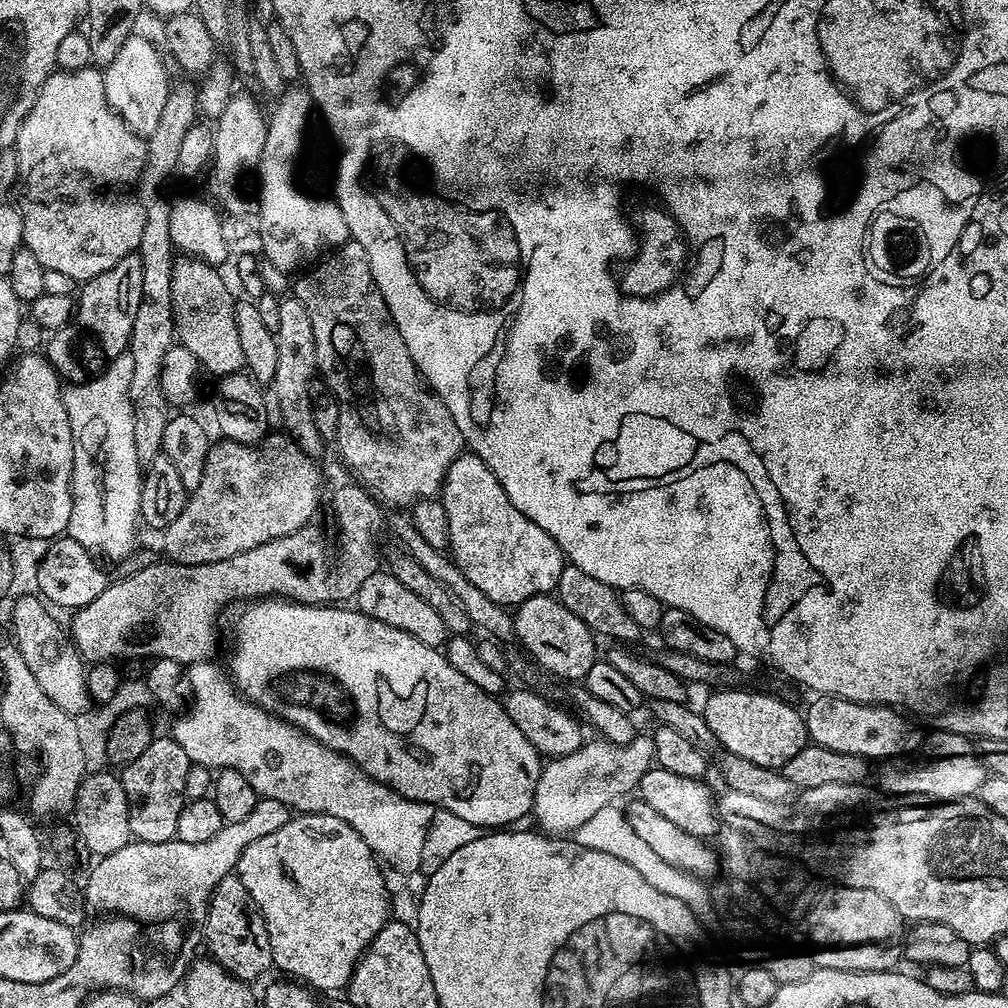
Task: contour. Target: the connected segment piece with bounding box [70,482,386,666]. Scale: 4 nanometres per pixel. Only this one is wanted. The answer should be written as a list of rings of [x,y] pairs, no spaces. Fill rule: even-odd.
[[[359,483],[344,484],[332,496],[332,516],[336,519],[336,553],[328,549],[322,533],[316,526],[299,528],[296,532],[254,550],[234,554],[209,564],[148,564],[121,580],[113,579],[92,602],[71,613],[70,639],[85,665],[107,664],[121,658],[141,657],[173,659],[180,666],[211,661],[216,652],[216,615],[235,600],[251,602],[261,598],[291,600],[293,604],[331,605],[333,602],[348,602],[355,597],[358,586],[381,567],[382,560],[376,557],[376,539],[386,532],[385,513],[365,488]]]

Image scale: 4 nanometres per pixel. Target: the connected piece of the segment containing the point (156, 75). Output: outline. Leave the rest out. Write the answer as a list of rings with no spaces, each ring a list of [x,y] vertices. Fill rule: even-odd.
[[[140,34],[130,36],[104,73],[104,89],[108,105],[123,119],[128,128],[147,138],[160,122],[170,89],[164,64],[157,50]]]

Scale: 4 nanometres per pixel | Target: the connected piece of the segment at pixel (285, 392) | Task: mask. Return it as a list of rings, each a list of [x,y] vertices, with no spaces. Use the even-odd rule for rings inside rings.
[[[286,296],[280,300],[278,330],[275,332],[278,359],[275,373],[267,381],[266,388],[271,395],[278,397],[281,410],[283,431],[307,456],[319,457],[320,451],[326,447],[326,441],[320,436],[315,419],[312,416],[310,385],[316,376],[316,351],[314,350],[314,330],[306,308],[295,296]]]

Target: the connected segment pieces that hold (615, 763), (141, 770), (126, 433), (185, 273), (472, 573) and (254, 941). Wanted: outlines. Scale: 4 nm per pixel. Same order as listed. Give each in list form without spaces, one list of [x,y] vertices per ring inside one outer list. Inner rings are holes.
[[[637,734],[629,744],[611,744],[603,738],[589,739],[579,752],[549,759],[540,769],[538,786],[534,790],[531,815],[536,816],[539,831],[544,834],[574,834],[582,822],[587,822],[602,806],[616,804],[619,796],[627,797],[640,786],[642,774],[649,772],[656,758],[651,735]]]
[[[168,734],[157,735],[134,762],[123,765],[119,778],[126,790],[132,840],[166,842],[176,839],[178,814],[182,814],[186,803],[186,774],[192,766],[186,750]]]
[[[92,388],[84,392],[63,389],[64,415],[70,418],[72,445],[74,446],[74,466],[72,467],[72,509],[66,536],[80,542],[93,554],[105,556],[108,560],[124,560],[136,548],[136,527],[141,527],[140,485],[142,465],[136,457],[134,444],[134,414],[128,416],[129,404],[120,408],[100,408],[100,400],[92,404]]]
[[[177,255],[173,262],[172,292],[173,292],[173,322],[175,324],[175,335],[179,343],[194,354],[201,369],[205,373],[213,372],[216,378],[222,376],[235,376],[244,368],[242,358],[242,345],[238,342],[238,326],[234,326],[234,310],[237,301],[232,300],[232,292],[228,284],[219,276],[217,269],[206,261],[197,260],[193,256]]]
[[[461,454],[444,479],[442,503],[448,519],[448,548],[460,568],[486,597],[503,606],[515,606],[535,596],[555,593],[566,563],[563,550],[542,526],[530,522],[506,498],[490,466],[474,454]]]
[[[235,874],[222,878],[208,900],[208,913],[202,925],[202,944],[208,947],[207,955],[237,980],[253,982],[267,968],[273,967],[264,919],[250,894],[246,894],[246,886],[242,886]]]

